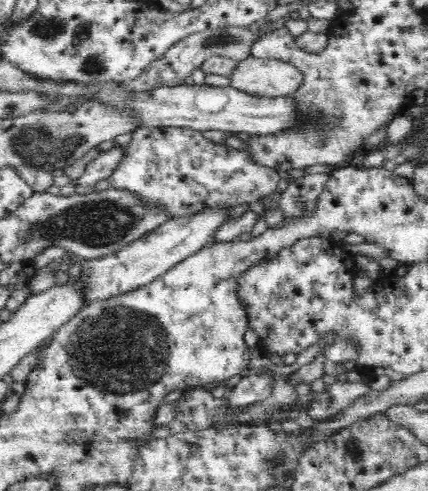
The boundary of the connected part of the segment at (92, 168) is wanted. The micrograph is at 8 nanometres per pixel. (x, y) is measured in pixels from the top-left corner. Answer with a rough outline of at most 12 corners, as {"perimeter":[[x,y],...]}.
{"perimeter":[[123,146],[102,151],[86,165],[75,187],[94,187],[117,167]]}

